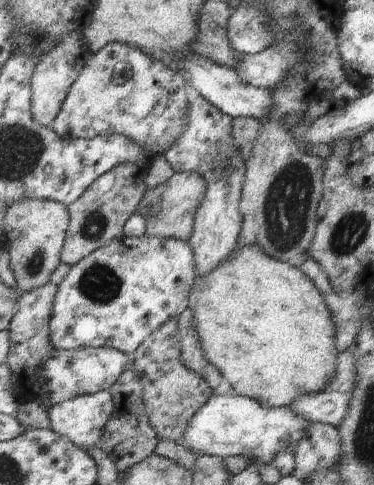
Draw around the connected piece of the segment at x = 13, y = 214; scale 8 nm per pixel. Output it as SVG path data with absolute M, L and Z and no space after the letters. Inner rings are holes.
M27 198L19 200L15 206L8 207L3 232L10 241L8 245L10 269L22 292L33 292L49 284L51 274L62 263L62 251L68 231L70 231L70 212L65 204Z

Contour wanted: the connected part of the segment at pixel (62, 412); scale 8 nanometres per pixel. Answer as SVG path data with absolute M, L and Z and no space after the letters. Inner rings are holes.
M111 390L101 391L93 395L79 396L71 398L59 405L49 408L49 415L53 431L59 436L66 437L79 448L99 448L103 444L103 432L106 431L107 424L110 423L111 416L115 412L115 396Z

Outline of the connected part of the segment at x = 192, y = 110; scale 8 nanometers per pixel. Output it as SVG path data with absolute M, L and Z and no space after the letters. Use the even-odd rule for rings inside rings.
M199 95L187 108L187 125L183 136L179 136L164 155L175 171L197 172L199 176L207 176L207 200L203 200L203 208L195 212L195 236L187 240L193 250L193 266L197 276L209 274L213 268L230 259L231 252L238 246L242 230L243 218L239 204L246 164L235 145L233 126L234 119L231 116Z

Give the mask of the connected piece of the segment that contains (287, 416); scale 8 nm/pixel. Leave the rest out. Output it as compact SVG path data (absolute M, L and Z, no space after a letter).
M213 394L207 403L191 416L187 431L179 443L195 457L199 455L221 459L242 457L256 464L271 465L275 452L283 448L293 448L309 424L301 416L293 414L288 406L263 408L255 400L238 394L232 396Z

